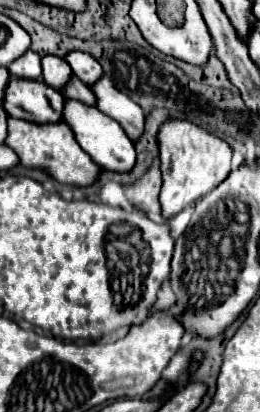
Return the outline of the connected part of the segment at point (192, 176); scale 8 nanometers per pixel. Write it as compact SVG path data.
M187 120L165 122L159 130L159 148L161 148L159 160L161 160L161 176L163 176L159 202L161 202L163 218L173 218L193 202L207 196L231 172L233 150L229 148L229 144Z

